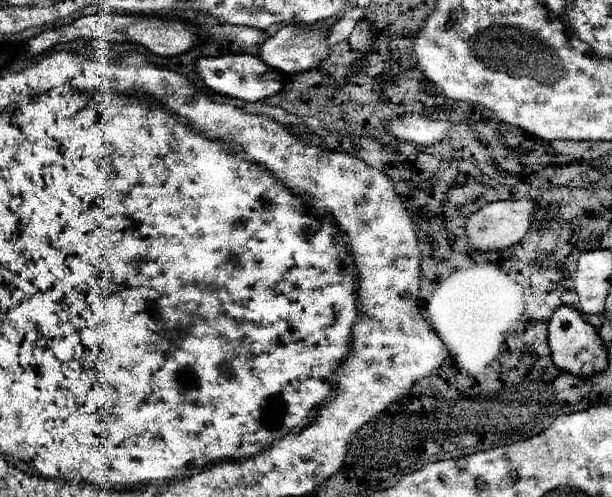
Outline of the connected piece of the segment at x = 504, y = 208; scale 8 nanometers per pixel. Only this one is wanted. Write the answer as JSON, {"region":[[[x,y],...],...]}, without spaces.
{"region":[[[528,198],[486,204],[478,212],[474,212],[464,224],[470,248],[482,250],[482,252],[492,252],[492,250],[502,250],[502,248],[508,248],[508,246],[520,242],[532,224],[532,212],[534,212],[534,202]]]}

